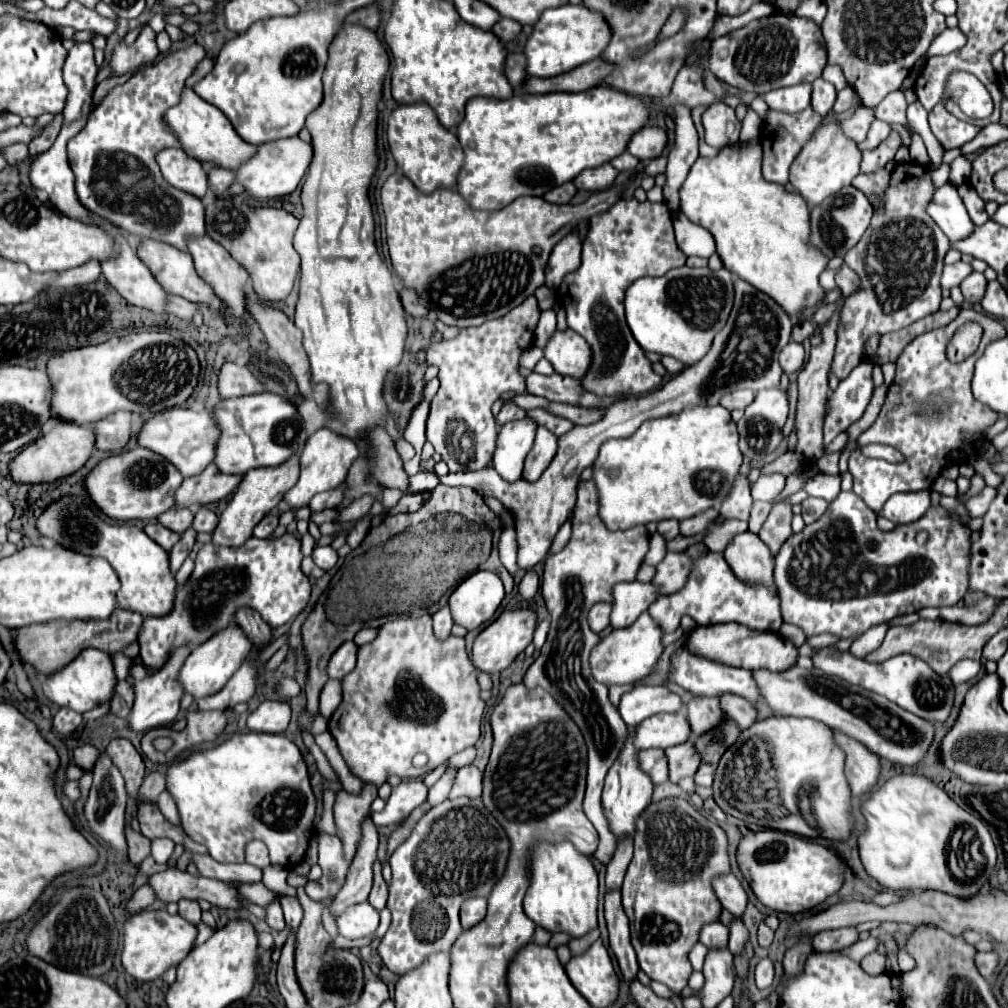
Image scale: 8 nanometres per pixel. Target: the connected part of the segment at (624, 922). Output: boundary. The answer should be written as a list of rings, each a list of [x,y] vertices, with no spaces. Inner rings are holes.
[[[611,892],[605,896],[605,920],[609,928],[609,946],[617,956],[621,974],[627,984],[637,980],[637,958],[629,942],[629,920],[621,906],[621,892]]]

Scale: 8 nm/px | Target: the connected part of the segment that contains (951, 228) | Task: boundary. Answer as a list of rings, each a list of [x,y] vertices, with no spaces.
[[[945,184],[935,190],[931,202],[927,204],[927,214],[935,220],[935,224],[951,242],[967,238],[975,228],[971,218],[967,216],[967,208],[957,188],[951,184]]]

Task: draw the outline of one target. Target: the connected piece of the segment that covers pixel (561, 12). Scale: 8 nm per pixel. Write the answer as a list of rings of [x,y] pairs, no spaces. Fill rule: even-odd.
[[[571,4],[549,8],[533,24],[533,32],[523,48],[523,54],[527,58],[525,72],[529,76],[549,78],[573,70],[583,62],[599,58],[603,48],[609,44],[609,38],[611,30],[599,12],[591,12],[583,6],[571,6]]]

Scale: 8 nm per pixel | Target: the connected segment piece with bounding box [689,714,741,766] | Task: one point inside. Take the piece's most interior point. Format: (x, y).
(711, 744)

